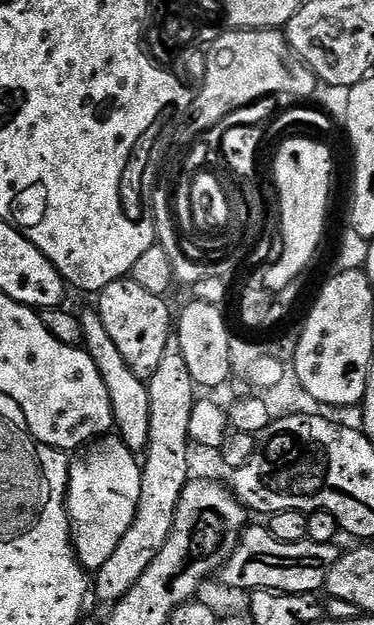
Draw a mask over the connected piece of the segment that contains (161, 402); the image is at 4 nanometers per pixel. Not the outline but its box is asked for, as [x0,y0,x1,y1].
[91,342,195,605]

